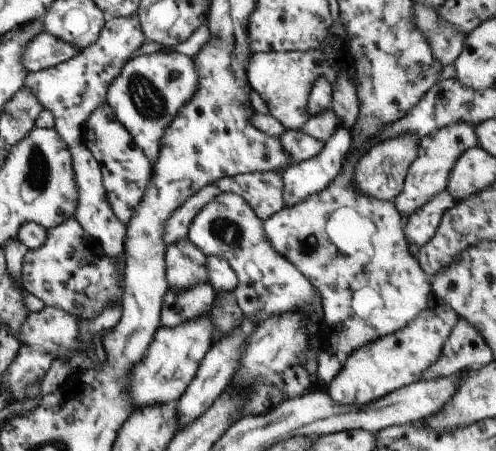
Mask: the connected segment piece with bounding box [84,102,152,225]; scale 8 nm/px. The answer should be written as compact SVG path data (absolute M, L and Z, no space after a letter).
M107 102L98 106L94 114L88 118L84 142L100 165L102 182L110 208L114 210L116 218L122 224L127 225L136 212L136 206L140 204L148 182L150 182L152 176L150 160L134 142L132 135L124 128Z

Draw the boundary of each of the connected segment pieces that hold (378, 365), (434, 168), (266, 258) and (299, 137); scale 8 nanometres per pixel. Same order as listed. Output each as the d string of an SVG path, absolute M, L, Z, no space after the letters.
M432 295L430 301L431 305L419 312L404 328L360 346L346 358L340 372L325 386L334 402L364 406L396 389L410 386L416 380L420 381L424 370L440 358L442 346L459 319L456 311L442 298Z
M458 122L458 124L452 124L452 126L438 128L432 134L420 139L418 154L412 161L412 166L408 168L408 174L406 174L406 180L404 180L400 194L394 200L396 210L400 212L401 216L409 217L420 206L424 206L424 203L428 202L430 198L434 198L436 194L440 194L448 188L448 178L450 178L450 172L452 172L456 160L466 150L478 147L474 128L476 128L476 124Z
M222 193L214 202L204 206L194 217L188 231L188 240L207 257L224 257L233 267L238 277L238 286L233 290L234 298L242 309L243 316L260 324L270 316L282 316L290 312L300 312L308 316L308 342L327 342L329 333L324 324L323 302L320 293L312 283L284 255L278 254L266 234L263 221L254 214L253 208L234 193Z
M285 129L284 134L278 140L280 140L282 148L288 152L290 160L292 160L287 166L300 164L300 162L320 154L325 145L322 141L314 140L304 132L288 129Z

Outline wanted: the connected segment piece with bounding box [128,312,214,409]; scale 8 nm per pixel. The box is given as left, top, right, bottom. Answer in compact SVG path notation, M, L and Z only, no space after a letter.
M212 314L192 318L180 326L161 326L156 330L146 356L132 368L128 376L128 394L132 394L132 406L146 408L156 404L177 401L196 376L200 363L214 342L212 338Z

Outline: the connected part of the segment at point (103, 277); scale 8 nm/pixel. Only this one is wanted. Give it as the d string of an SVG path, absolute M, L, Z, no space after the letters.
M76 218L65 220L47 229L46 242L36 250L28 249L24 255L21 285L39 298L45 306L66 310L85 321L100 316L106 306L122 302L123 284L117 258L104 254L100 242L86 234Z

